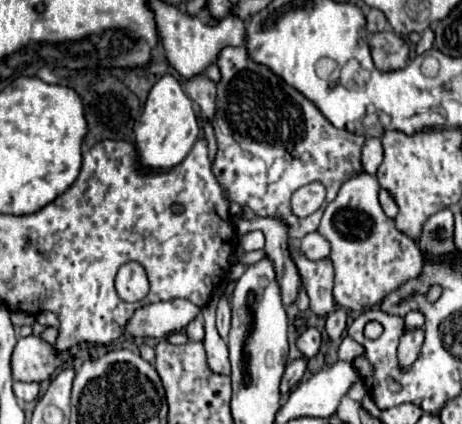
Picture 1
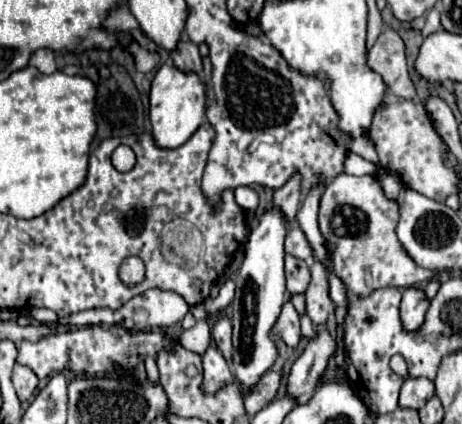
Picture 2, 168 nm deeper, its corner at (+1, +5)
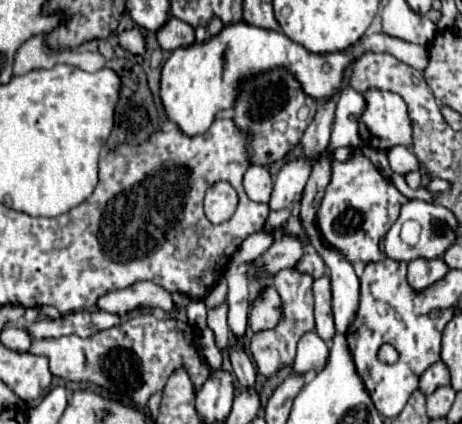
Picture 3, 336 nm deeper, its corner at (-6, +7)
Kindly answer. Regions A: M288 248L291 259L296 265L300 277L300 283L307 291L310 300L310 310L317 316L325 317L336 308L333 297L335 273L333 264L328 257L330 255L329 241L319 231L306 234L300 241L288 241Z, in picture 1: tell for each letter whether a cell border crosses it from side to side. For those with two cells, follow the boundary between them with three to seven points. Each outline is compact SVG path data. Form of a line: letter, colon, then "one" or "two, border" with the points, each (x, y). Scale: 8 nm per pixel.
A: two, border (296, 243), (298, 249), (310, 259), (316, 260), (328, 257)

